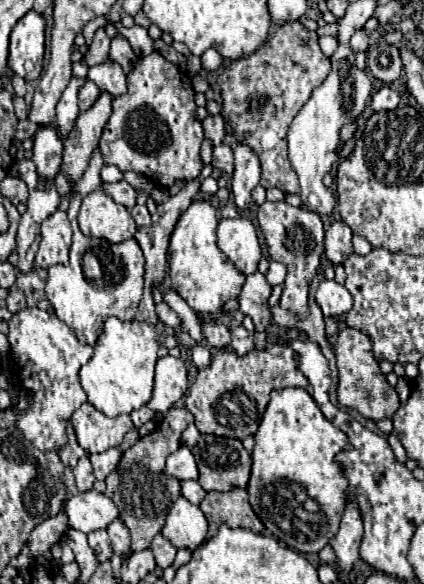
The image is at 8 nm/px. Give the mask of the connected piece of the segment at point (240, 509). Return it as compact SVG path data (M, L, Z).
M234 488L230 492L208 492L200 502L202 512L208 516L208 538L212 538L222 524L230 528L246 528L252 532L264 532L264 524L248 504L248 492Z

